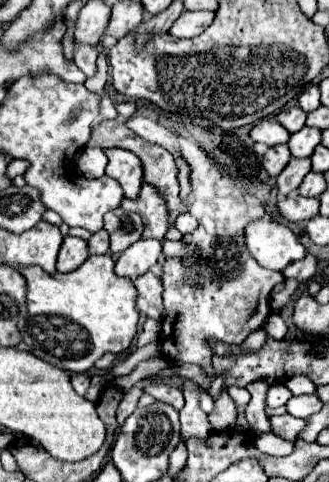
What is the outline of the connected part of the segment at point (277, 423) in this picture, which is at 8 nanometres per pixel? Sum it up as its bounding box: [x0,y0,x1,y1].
[271,413,307,441]

